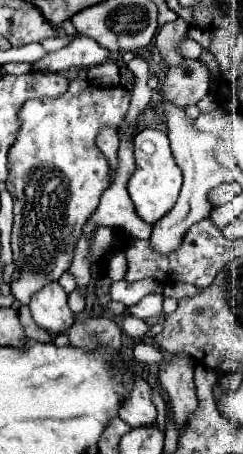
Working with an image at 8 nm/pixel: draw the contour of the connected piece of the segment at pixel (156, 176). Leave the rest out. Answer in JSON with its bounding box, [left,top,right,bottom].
[127,129,183,223]

